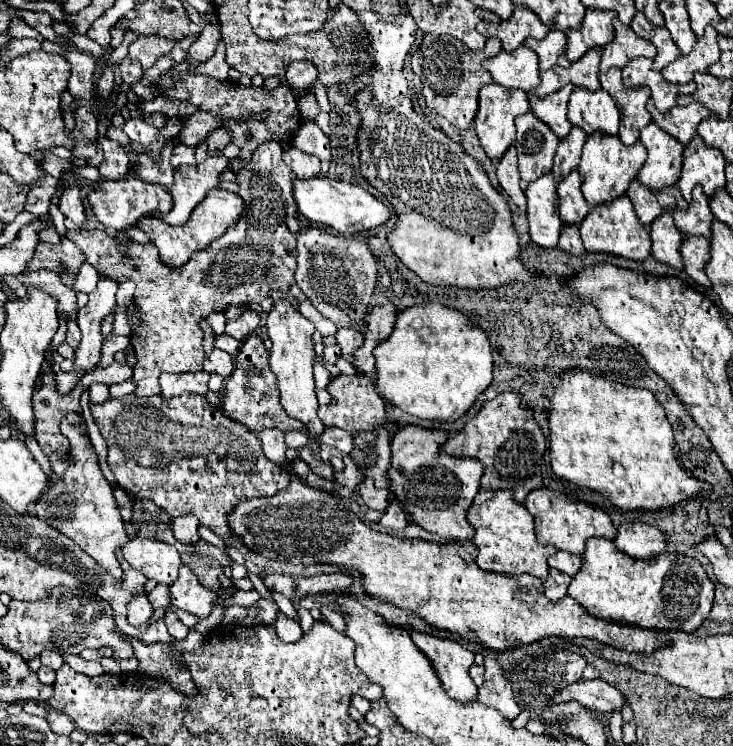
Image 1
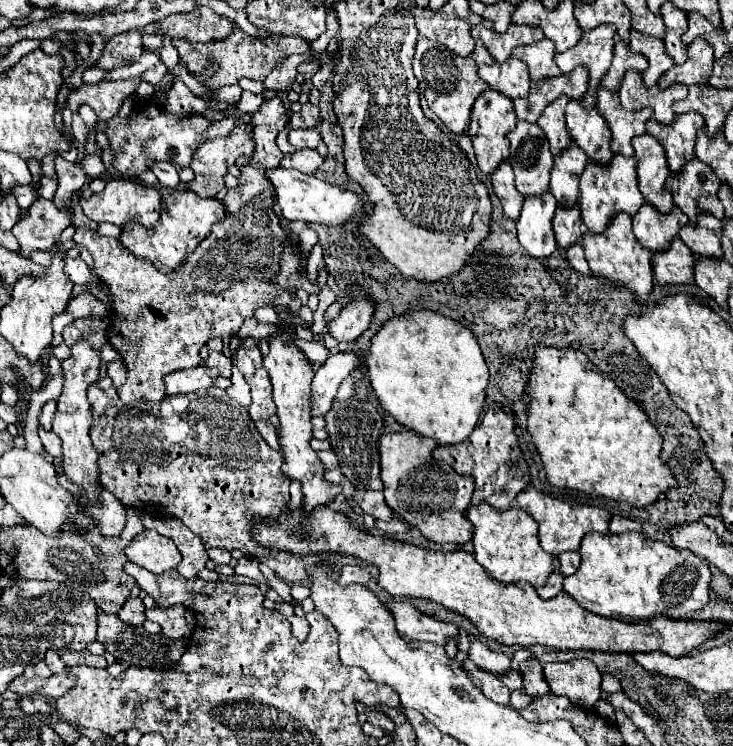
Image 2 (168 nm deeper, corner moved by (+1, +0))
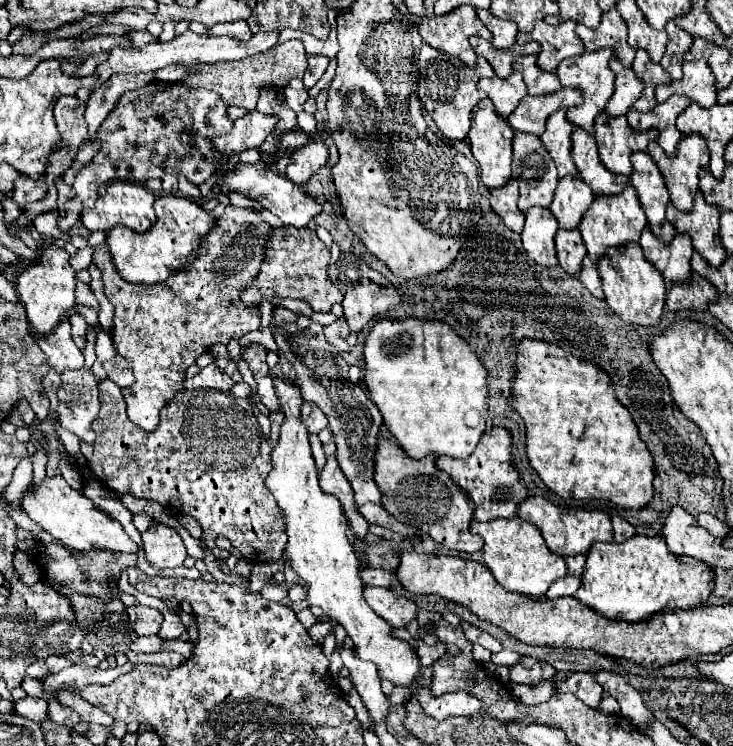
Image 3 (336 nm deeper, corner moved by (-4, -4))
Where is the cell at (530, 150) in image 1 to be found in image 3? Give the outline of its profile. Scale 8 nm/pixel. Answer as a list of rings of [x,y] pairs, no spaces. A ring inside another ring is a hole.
[[[516,133],[514,135],[514,161],[512,161],[512,179],[518,181],[520,185],[520,199],[518,199],[518,209],[526,213],[530,207],[540,205],[540,207],[550,207],[554,199],[554,191],[558,185],[558,173],[556,165],[552,163],[552,157],[548,155],[546,147],[536,135],[530,133]]]

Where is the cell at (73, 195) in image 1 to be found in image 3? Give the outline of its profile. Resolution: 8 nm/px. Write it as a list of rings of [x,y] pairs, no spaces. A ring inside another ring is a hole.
[[[56,179],[56,189],[58,189],[58,205],[64,205],[68,199],[72,199],[76,195],[74,187],[66,185],[62,179]]]

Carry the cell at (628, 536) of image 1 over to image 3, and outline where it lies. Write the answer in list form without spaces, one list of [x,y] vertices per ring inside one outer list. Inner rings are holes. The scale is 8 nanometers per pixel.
[[[612,515],[610,521],[612,521],[612,527],[614,527],[614,541],[616,541],[616,543],[624,543],[626,539],[630,539],[630,537],[636,535],[636,533],[634,533],[634,527],[632,527],[628,521],[624,521],[622,517]]]

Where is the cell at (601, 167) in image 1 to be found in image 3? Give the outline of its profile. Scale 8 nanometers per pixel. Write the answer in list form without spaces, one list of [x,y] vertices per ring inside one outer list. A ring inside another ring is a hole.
[[[626,185],[626,187],[628,189],[624,193],[620,193],[620,195],[596,197],[594,203],[590,205],[588,213],[584,215],[582,223],[578,225],[584,247],[588,251],[588,257],[592,259],[594,265],[608,253],[610,247],[620,249],[620,247],[628,245],[628,243],[638,243],[640,235],[642,235],[642,229],[646,227],[646,215],[644,215],[644,211],[640,207],[636,191],[632,191],[630,185]]]

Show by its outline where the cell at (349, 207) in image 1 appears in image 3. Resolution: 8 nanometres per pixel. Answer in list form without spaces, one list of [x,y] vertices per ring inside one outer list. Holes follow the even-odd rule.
[[[256,163],[256,165],[238,165],[234,167],[232,171],[226,173],[226,177],[220,181],[218,189],[222,193],[240,193],[244,197],[250,197],[250,199],[256,199],[262,203],[262,207],[270,213],[274,213],[284,225],[292,225],[296,229],[302,229],[308,225],[310,219],[314,219],[322,205],[316,203],[312,197],[308,197],[298,185],[294,185],[290,179],[278,175],[268,163]]]

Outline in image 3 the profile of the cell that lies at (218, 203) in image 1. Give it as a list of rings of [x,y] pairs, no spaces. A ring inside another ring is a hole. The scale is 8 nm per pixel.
[[[162,195],[154,203],[156,223],[146,233],[130,231],[128,227],[114,227],[106,233],[106,247],[110,251],[112,263],[120,277],[128,283],[154,285],[164,279],[172,271],[184,269],[192,263],[192,253],[198,251],[202,237],[214,227],[212,213],[198,207],[194,201],[174,195]]]

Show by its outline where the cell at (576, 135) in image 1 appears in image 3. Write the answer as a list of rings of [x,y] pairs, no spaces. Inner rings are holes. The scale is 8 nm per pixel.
[[[564,177],[558,183],[550,211],[556,217],[560,229],[576,229],[592,201],[592,189],[582,183],[580,177]]]

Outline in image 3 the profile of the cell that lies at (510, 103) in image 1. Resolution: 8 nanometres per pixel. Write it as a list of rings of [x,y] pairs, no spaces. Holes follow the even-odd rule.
[[[488,99],[480,101],[480,103],[474,107],[472,127],[470,127],[470,133],[468,133],[468,141],[470,141],[472,155],[474,155],[476,163],[480,165],[480,181],[482,181],[488,189],[504,187],[504,185],[510,181],[512,137],[514,137],[512,127],[506,123],[504,117],[500,117],[500,115],[494,111],[494,105],[488,103]]]

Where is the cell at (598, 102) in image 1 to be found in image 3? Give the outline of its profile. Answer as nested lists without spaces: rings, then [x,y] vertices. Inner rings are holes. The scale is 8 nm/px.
[[[576,129],[572,133],[572,159],[578,167],[578,173],[584,183],[590,185],[596,197],[600,195],[618,195],[624,191],[628,183],[624,183],[624,175],[610,173],[600,157],[594,135],[586,133],[584,129]]]

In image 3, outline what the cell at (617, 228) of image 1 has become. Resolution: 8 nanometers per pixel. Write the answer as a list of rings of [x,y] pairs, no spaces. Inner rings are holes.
[[[638,243],[626,245],[620,251],[610,249],[606,259],[598,263],[598,271],[604,285],[606,303],[622,321],[644,327],[652,327],[660,321],[666,303],[666,283],[662,275],[656,269],[652,269],[652,265],[644,259]]]

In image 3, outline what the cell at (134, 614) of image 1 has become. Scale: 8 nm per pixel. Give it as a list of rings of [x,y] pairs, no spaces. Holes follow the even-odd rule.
[[[132,605],[128,607],[128,619],[130,619],[130,627],[134,629],[134,633],[156,635],[160,631],[164,617],[158,609],[144,607],[144,605]]]

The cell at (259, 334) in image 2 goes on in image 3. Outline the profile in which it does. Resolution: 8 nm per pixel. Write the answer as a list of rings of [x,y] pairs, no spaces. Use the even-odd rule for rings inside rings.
[[[276,335],[276,343],[280,345],[280,363],[284,367],[282,373],[272,373],[272,377],[294,383],[302,399],[320,407],[320,411],[328,417],[328,427],[334,433],[338,447],[338,463],[342,473],[352,485],[356,507],[364,503],[380,505],[380,489],[374,483],[374,451],[378,445],[378,433],[382,427],[382,415],[378,407],[370,401],[366,391],[362,389],[362,381],[352,383],[348,379],[350,365],[342,359],[342,355],[326,343],[324,335]]]

